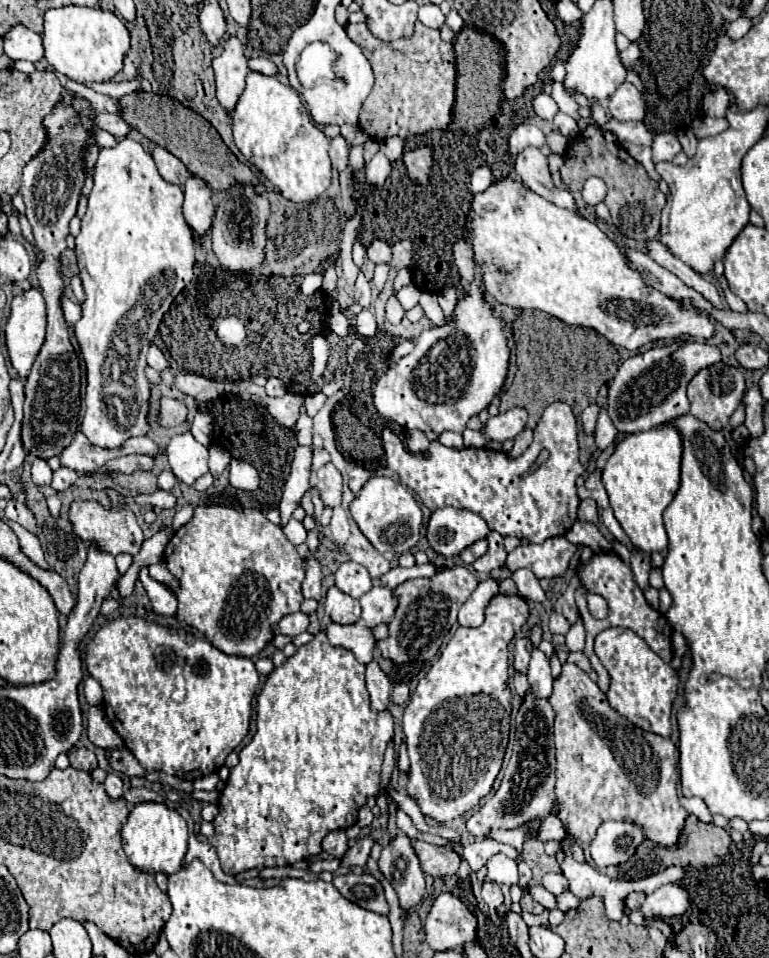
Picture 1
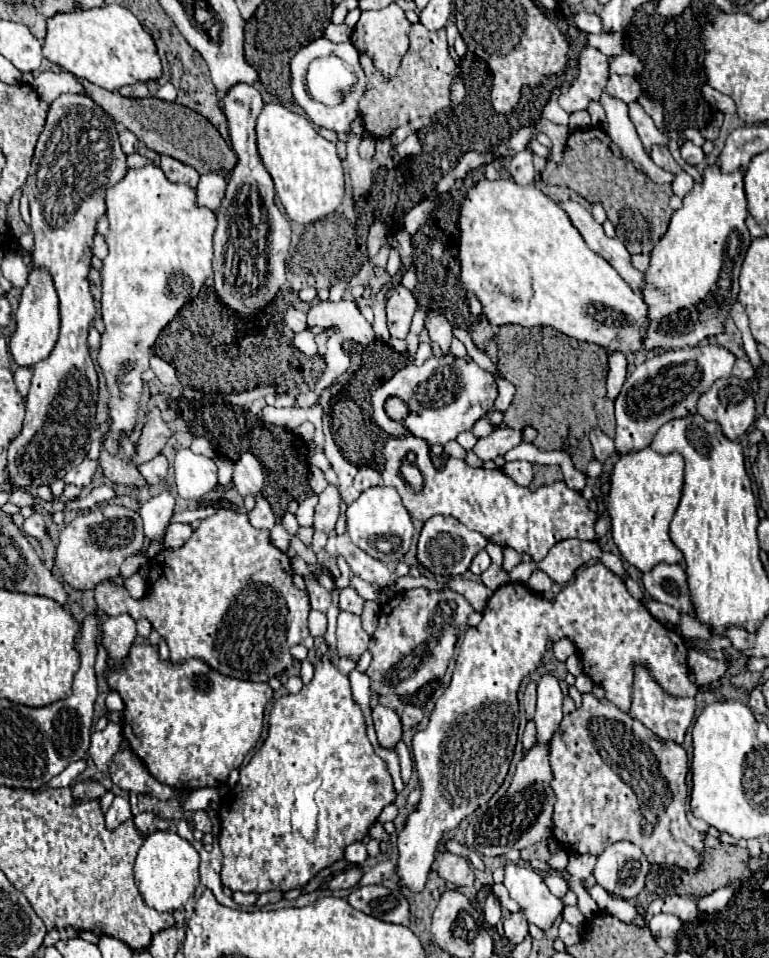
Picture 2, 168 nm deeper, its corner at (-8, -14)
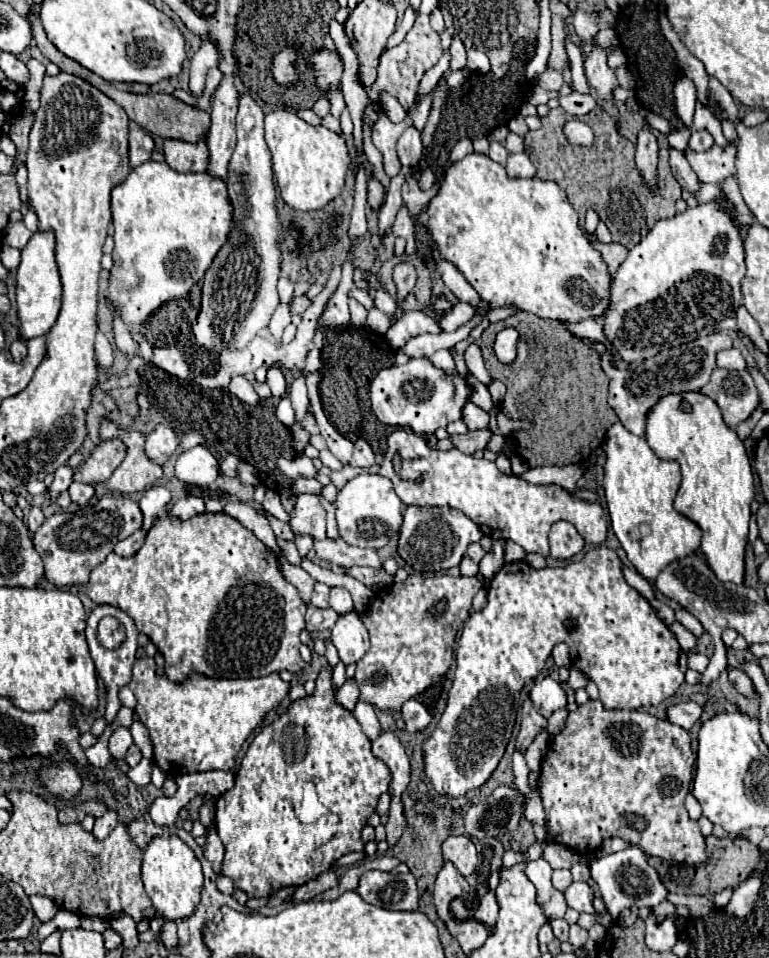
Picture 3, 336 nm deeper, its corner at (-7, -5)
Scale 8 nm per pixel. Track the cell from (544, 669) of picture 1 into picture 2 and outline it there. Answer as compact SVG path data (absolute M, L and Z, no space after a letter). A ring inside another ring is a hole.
M544 673L538 681L538 703L536 703L536 729L538 741L550 741L562 721L562 691L558 679L552 673Z

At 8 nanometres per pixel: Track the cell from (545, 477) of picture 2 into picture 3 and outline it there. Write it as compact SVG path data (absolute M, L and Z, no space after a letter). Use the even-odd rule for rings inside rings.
M517 312L503 322L491 324L481 334L481 338L475 340L475 344L479 344L483 352L489 376L499 378L507 386L505 410L501 402L499 412L503 412L511 420L525 420L533 424L531 430L513 430L509 434L513 452L521 456L529 468L567 466L589 458L591 452L603 444L607 428L619 420L607 404L609 378L599 366L597 352L579 342L579 338L567 332L561 322ZM507 326L517 328L521 340L517 348L517 360L503 366L495 358L493 340L497 332Z

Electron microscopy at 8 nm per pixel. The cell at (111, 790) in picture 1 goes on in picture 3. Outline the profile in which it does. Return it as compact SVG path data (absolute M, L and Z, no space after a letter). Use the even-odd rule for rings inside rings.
M107 810L107 812L103 814L103 818L95 820L93 836L95 836L97 840L105 840L105 838L109 836L109 832L111 832L115 826L117 826L117 816L115 816L113 810Z

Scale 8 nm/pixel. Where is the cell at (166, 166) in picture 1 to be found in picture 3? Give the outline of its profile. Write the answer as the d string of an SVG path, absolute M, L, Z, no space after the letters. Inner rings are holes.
M205 134L197 142L165 140L165 162L177 172L205 172L209 164L209 148Z

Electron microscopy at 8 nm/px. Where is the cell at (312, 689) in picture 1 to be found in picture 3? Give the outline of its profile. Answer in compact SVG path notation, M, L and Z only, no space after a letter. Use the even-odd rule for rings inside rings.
M321 670L313 696L295 700L291 708L271 726L263 728L249 744L237 782L215 802L215 830L225 846L221 872L249 898L265 898L287 886L301 886L349 854L363 850L361 830L375 812L377 800L389 790L387 766L371 754L371 740L363 734L353 712L335 702L331 670Z

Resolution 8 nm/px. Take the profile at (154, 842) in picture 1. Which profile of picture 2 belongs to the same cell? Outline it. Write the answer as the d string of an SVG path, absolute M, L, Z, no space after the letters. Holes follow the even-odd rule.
M152 831L144 839L134 863L136 887L142 893L144 901L152 905L156 911L172 913L176 909L182 909L184 903L194 895L194 889L198 885L198 863L198 851L178 833Z

